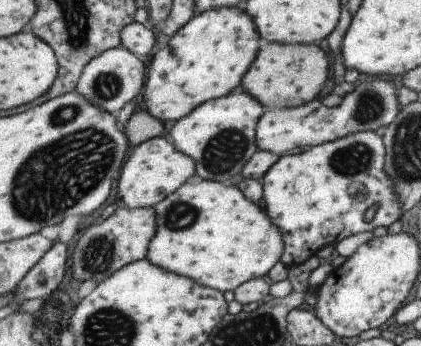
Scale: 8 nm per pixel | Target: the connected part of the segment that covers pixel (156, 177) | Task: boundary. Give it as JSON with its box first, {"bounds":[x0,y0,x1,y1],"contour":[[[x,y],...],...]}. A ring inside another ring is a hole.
{"bounds":[117,135,197,208],"contour":[[[163,135],[152,138],[135,147],[126,161],[126,166],[123,166],[122,176],[117,182],[118,203],[130,208],[156,206],[196,175],[197,161],[180,152],[170,137]]]}

